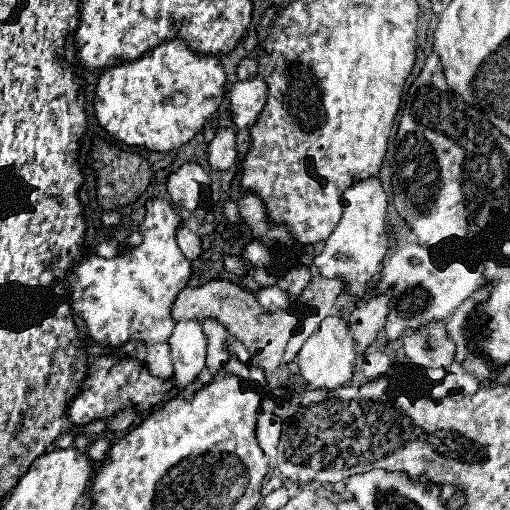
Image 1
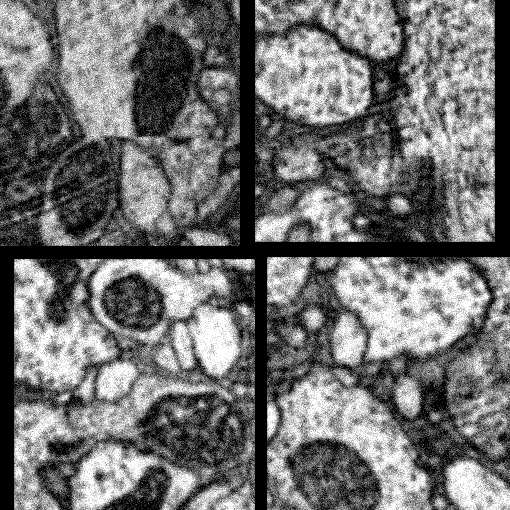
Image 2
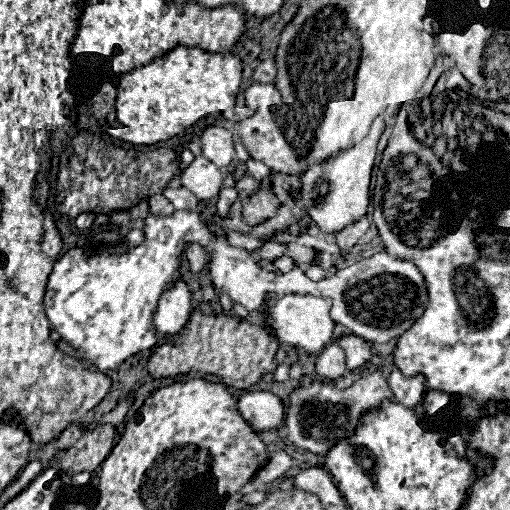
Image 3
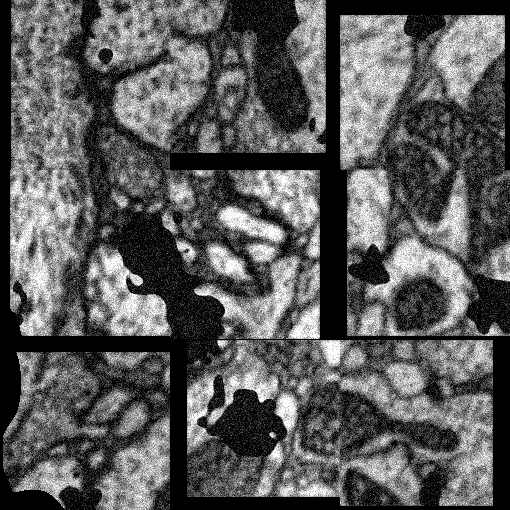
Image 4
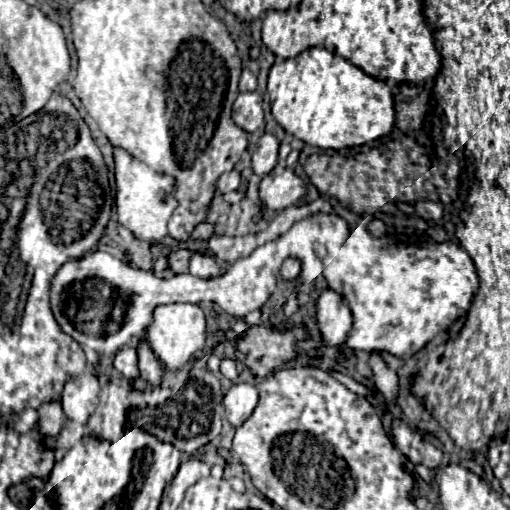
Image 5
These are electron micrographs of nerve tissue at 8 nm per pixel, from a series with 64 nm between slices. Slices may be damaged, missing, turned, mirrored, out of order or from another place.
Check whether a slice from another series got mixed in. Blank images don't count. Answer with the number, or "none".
none

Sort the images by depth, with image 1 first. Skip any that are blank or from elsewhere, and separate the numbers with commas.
1, 4, 2, 5, 3

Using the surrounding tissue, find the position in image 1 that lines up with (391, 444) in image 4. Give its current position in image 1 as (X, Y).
(418, 452)

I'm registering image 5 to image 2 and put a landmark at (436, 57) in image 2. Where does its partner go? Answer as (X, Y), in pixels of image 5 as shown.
(480, 74)

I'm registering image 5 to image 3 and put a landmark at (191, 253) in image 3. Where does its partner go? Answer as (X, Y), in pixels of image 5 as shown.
(290, 270)

